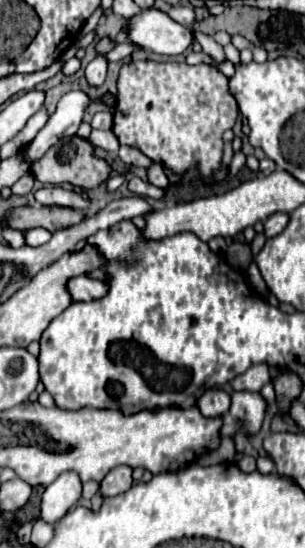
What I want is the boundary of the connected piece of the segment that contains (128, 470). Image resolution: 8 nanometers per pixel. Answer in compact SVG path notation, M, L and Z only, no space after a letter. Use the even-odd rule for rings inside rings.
M122 465L122 467L112 469L104 477L104 481L100 483L100 491L104 497L110 497L110 495L118 495L118 493L128 491L130 485L132 485L132 467Z

